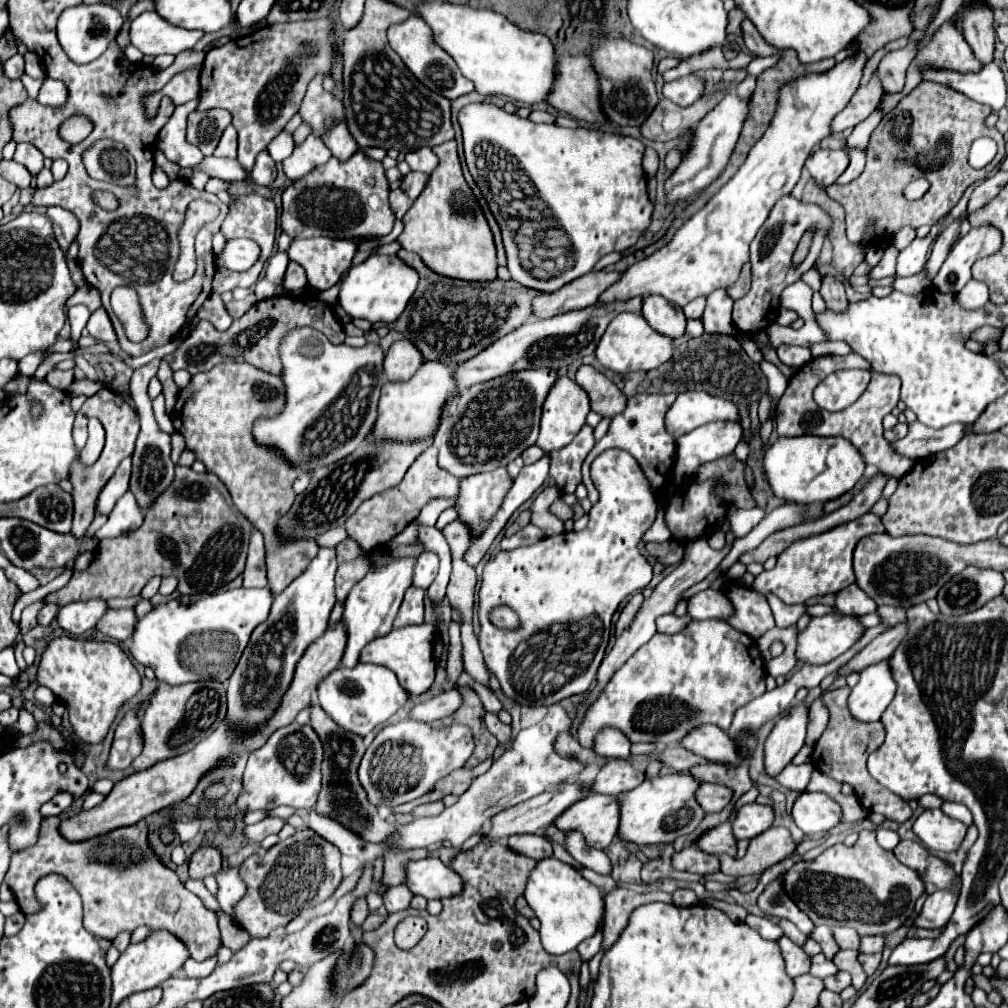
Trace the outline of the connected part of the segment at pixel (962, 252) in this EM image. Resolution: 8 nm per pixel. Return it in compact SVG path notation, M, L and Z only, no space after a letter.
M993 225L973 227L955 245L951 247L945 265L933 281L939 291L961 291L965 283L971 279L973 263L1001 249L1001 231Z

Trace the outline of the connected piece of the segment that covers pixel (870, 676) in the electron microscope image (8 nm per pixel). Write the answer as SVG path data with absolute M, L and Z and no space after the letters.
M889 659L873 663L861 671L859 683L851 689L849 711L859 721L877 721L893 701L897 683L893 679Z

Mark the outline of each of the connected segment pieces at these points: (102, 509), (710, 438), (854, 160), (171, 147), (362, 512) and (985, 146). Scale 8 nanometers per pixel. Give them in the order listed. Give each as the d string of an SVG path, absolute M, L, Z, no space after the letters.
M131 457L123 459L117 467L115 475L105 483L101 493L97 495L97 515L109 515L115 507L115 503L121 499L121 495L129 487L129 475L131 475Z
M713 421L693 429L689 435L676 440L674 487L679 486L707 461L729 455L743 435L743 428L735 421Z
M845 145L843 149L849 153L849 167L847 167L845 173L837 179L837 183L851 183L855 177L861 175L861 171L863 171L863 167L865 167L865 151L855 149L855 147L849 147L849 145Z
M197 99L179 105L169 123L157 135L157 147L165 153L169 161L177 163L179 167L193 167L203 159L203 153L195 145L189 145L185 139L185 121L187 115L195 111L195 107Z
M431 445L409 467L409 471L405 473L405 477L399 485L391 487L389 491L383 491L381 495L373 495L373 499L361 503L359 509L345 521L345 529L347 529L349 537L355 539L357 543L361 543L361 547L365 547L365 551L371 551L377 545L387 543L399 531L403 531L403 527L409 525L429 501L439 499L439 497L455 497L459 491L459 479L439 467L437 453L439 453L437 447Z
M981 137L975 139L971 145L971 153L969 153L969 165L973 169L983 169L997 153L997 145L993 139L989 137Z

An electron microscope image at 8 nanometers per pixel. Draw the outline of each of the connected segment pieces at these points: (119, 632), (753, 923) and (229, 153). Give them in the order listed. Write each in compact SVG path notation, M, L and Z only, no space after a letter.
M109 609L103 619L97 623L97 631L117 639L117 641L129 641L135 633L137 615L133 609Z
M747 915L745 923L749 923L749 927L753 927L755 931L759 931L759 935L761 935L763 939L769 939L769 941L777 941L777 939L783 935L783 931L777 927L777 923L771 923L771 921L765 919L765 917Z
M233 125L227 127L227 131L223 131L223 137L215 149L217 157L229 157L229 159L235 159L237 157L237 131Z

